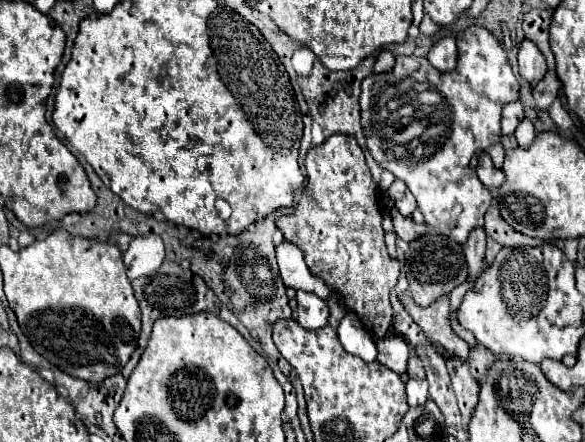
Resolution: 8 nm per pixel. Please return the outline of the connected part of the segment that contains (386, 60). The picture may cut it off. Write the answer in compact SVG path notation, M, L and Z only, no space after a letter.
M381 51L375 61L375 73L385 73L393 69L393 65L395 65L395 55L391 51Z

